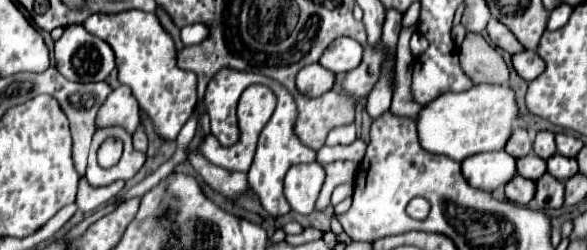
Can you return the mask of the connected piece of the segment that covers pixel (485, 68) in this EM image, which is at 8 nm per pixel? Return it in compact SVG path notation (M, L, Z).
M466 35L464 43L460 45L460 67L474 85L508 83L508 67L502 55L494 47L490 47L482 35Z

